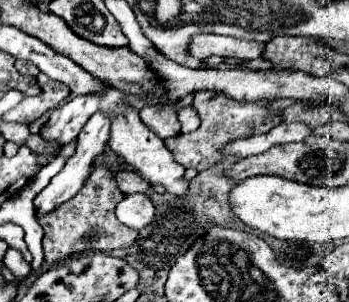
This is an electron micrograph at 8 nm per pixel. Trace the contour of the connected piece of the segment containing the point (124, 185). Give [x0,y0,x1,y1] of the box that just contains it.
[114,171,150,193]

